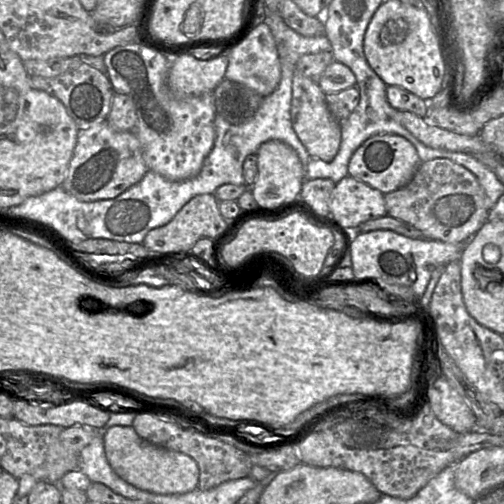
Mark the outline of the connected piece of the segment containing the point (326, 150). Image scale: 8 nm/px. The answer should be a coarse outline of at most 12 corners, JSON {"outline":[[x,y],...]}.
{"outline":[[295,69],[292,127],[310,157],[330,162],[340,122],[318,84]]}

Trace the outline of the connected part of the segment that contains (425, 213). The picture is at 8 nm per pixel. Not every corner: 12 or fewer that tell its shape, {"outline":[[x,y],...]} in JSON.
{"outline":[[421,163],[384,194],[424,238],[466,243],[488,220],[476,176]]}

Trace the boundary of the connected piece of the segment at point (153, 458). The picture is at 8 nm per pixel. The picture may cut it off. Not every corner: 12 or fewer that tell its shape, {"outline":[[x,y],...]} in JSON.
{"outline":[[132,426],[103,435],[113,471],[155,494],[197,488],[190,456],[155,446]]}

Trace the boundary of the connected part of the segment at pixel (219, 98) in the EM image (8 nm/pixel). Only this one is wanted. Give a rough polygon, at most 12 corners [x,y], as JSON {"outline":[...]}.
{"outline":[[223,79],[213,94],[216,113],[248,122],[264,98]]}

